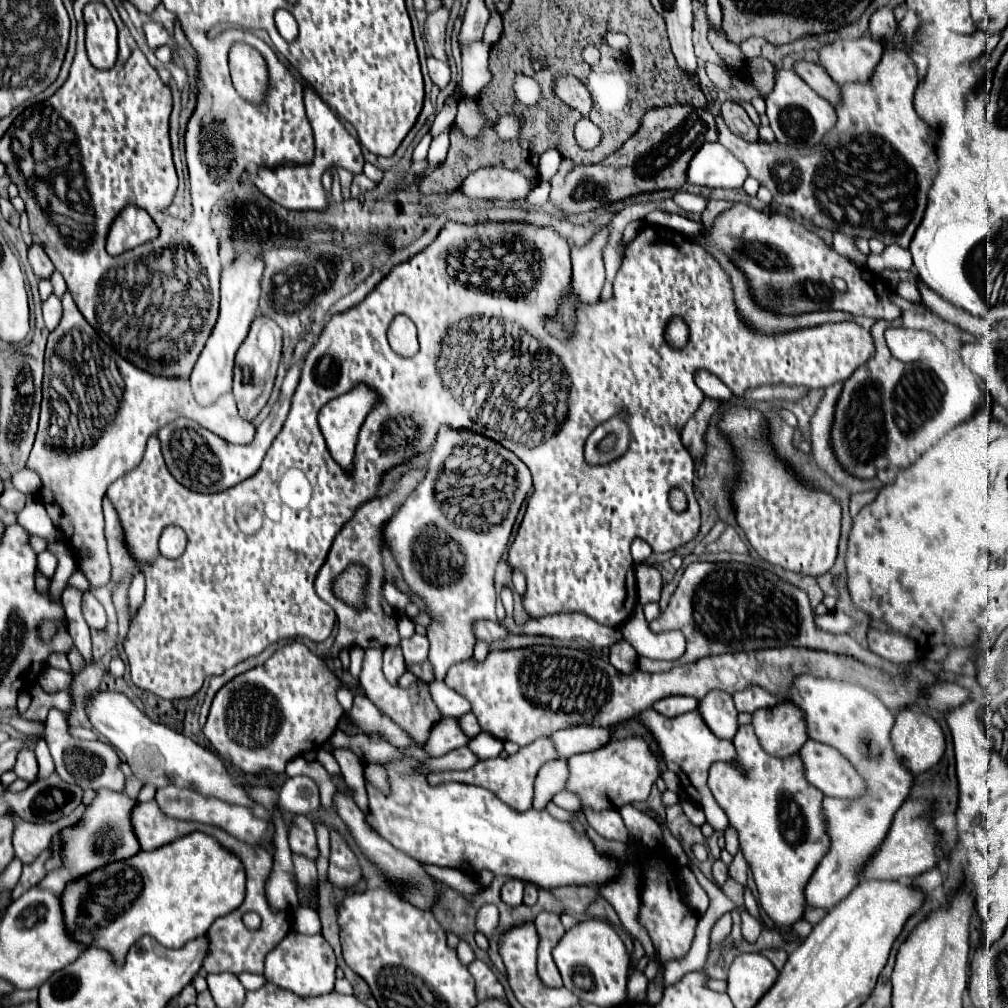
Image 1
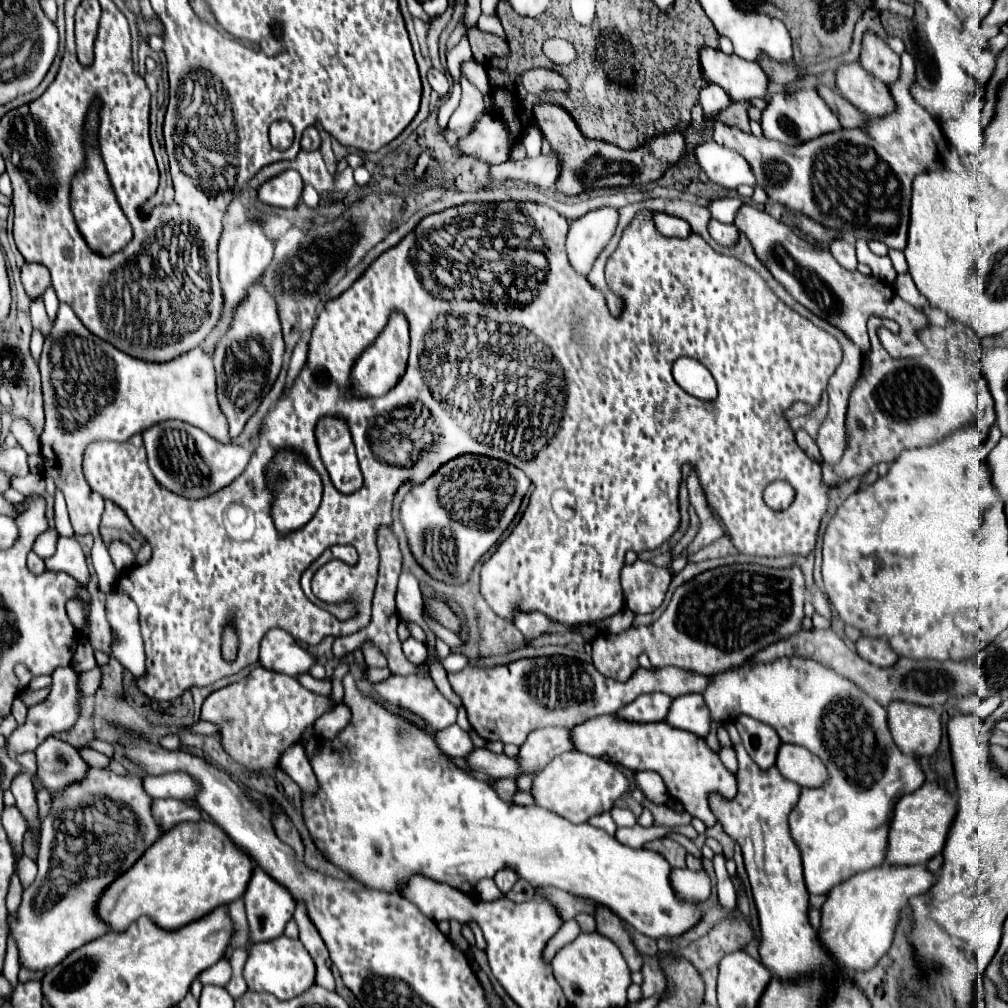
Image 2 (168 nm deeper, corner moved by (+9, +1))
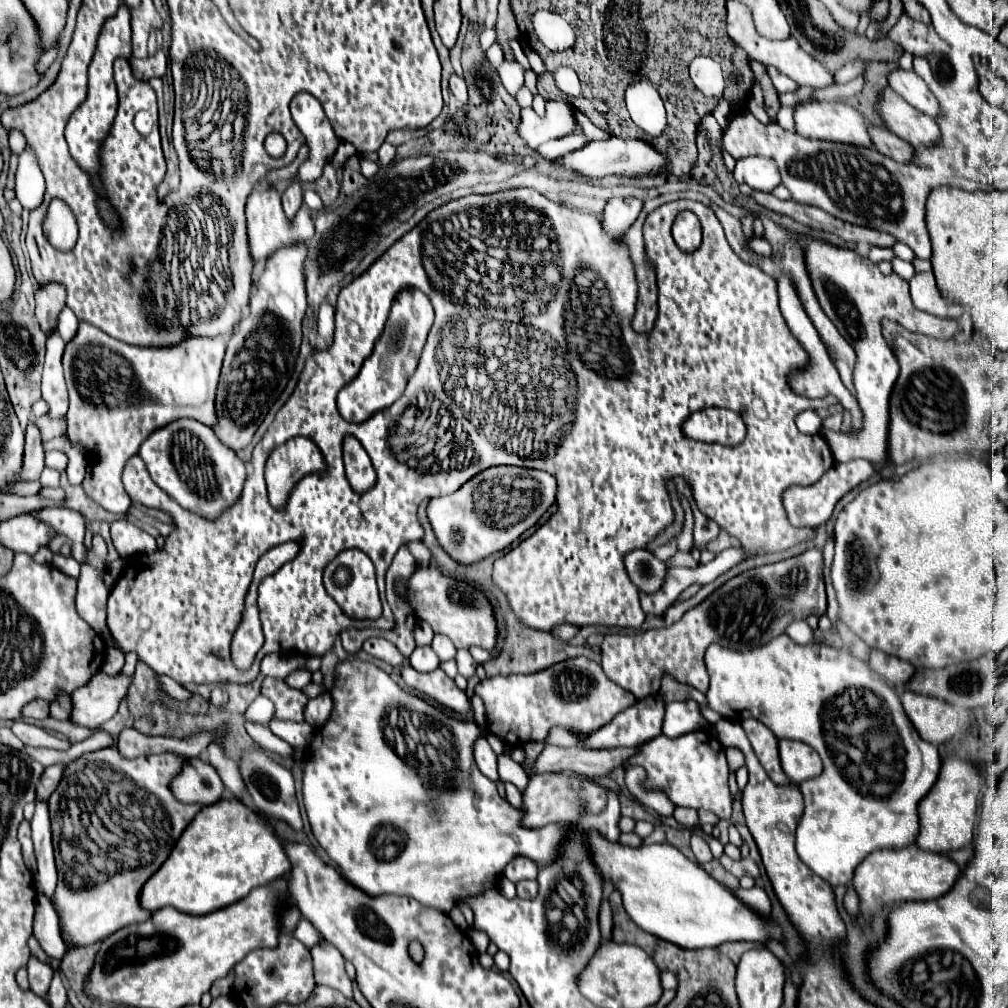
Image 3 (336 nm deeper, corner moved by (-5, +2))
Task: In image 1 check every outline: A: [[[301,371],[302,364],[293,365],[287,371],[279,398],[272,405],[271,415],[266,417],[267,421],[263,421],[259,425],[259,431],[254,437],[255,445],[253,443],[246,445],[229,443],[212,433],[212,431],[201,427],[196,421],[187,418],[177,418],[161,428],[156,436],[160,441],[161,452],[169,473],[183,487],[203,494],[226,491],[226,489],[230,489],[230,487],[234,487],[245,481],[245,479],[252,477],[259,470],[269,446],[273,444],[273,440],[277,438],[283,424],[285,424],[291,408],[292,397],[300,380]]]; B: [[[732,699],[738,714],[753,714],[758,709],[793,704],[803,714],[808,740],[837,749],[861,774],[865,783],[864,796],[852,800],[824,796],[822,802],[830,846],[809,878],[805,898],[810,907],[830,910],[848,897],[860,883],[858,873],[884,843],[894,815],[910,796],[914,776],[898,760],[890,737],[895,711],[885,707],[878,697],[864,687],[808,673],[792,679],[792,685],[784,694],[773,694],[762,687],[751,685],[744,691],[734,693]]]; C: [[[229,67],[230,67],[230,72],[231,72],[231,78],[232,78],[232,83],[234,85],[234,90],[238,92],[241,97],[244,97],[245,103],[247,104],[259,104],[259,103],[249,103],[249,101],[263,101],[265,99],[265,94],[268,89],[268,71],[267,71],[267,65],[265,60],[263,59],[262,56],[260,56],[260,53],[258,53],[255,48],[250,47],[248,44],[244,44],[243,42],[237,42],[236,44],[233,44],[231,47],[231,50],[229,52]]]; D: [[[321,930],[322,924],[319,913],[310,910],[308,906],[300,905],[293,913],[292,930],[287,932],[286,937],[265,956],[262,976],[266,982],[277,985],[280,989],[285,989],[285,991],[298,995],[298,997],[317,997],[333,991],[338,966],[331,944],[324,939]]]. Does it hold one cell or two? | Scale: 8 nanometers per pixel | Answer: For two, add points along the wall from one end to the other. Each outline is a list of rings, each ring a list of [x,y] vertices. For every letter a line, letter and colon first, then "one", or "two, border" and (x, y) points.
A: one
B: one
C: one
D: two, border (291, 931), (309, 935), (320, 934)

